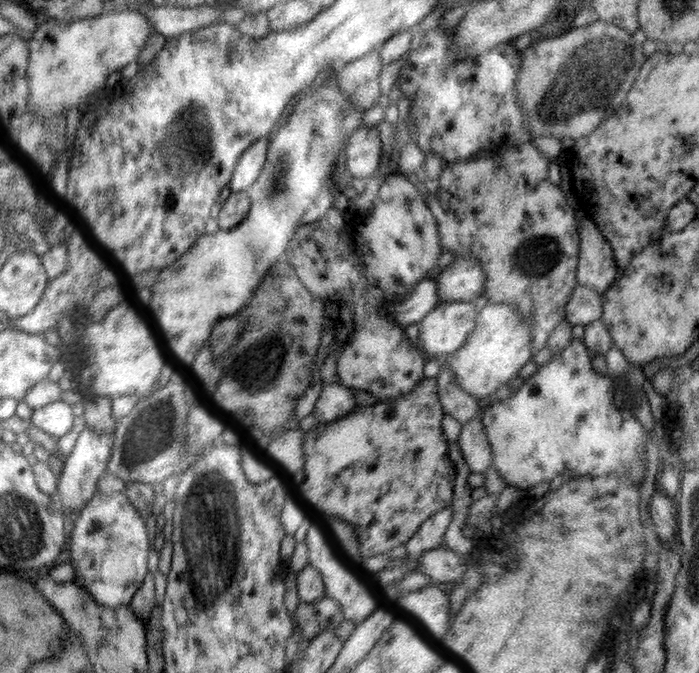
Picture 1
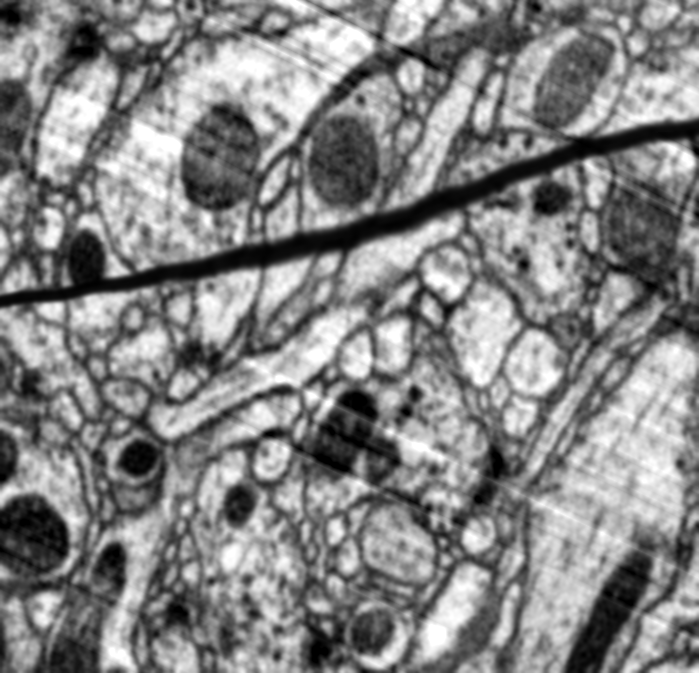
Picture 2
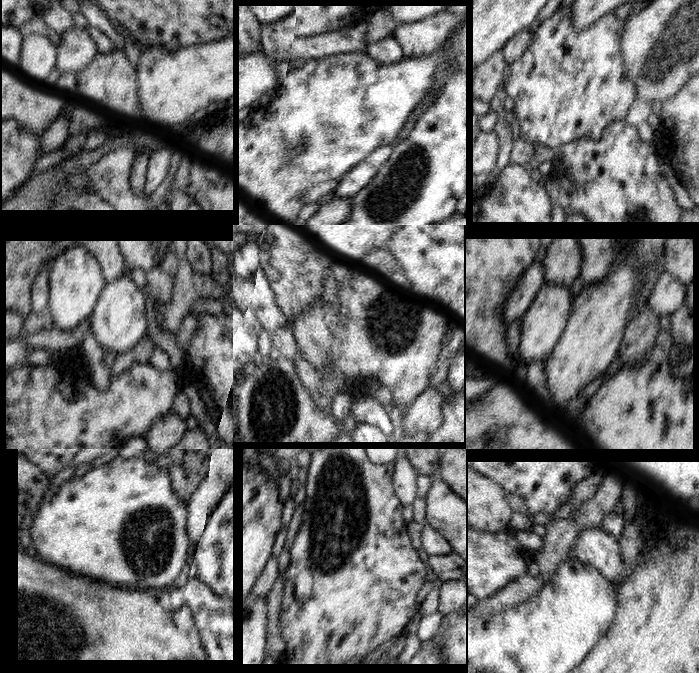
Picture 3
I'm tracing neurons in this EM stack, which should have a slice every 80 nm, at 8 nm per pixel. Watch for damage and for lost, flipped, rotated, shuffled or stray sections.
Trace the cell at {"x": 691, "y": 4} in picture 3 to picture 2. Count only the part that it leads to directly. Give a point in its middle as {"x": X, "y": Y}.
{"x": 565, "y": 84}

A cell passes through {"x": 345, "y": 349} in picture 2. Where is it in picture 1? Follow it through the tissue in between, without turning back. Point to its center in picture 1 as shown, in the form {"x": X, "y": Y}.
{"x": 336, "y": 402}

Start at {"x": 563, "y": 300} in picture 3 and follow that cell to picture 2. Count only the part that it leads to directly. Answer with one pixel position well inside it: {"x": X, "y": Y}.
{"x": 448, "y": 274}

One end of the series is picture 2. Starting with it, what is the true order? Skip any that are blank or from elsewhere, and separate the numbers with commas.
2, 1, 3

